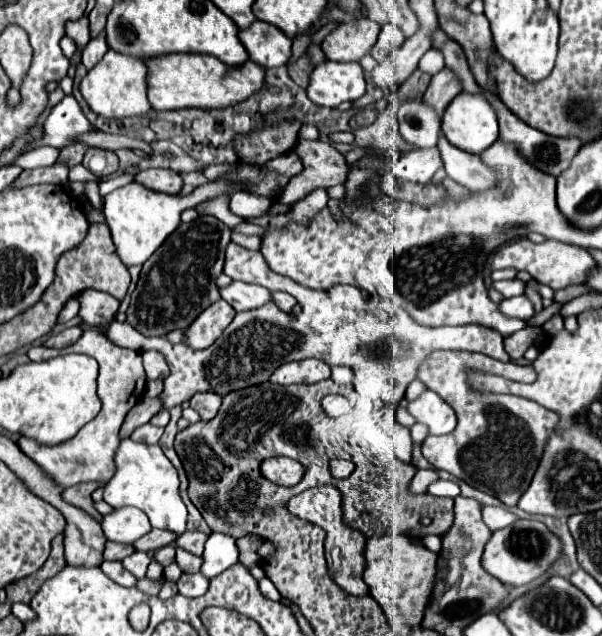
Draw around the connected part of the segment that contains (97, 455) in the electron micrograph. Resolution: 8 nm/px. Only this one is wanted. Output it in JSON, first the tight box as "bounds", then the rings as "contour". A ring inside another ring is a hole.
{"bounds":[18,328,146,486],"contour":[[[86,328],[80,340],[68,348],[44,348],[44,346],[34,346],[28,350],[28,358],[32,362],[42,362],[58,354],[68,354],[68,352],[80,352],[86,356],[92,356],[100,364],[100,376],[98,376],[98,396],[102,400],[102,410],[100,414],[72,438],[72,442],[64,442],[64,446],[40,446],[38,442],[32,442],[30,438],[20,436],[18,446],[20,450],[40,466],[40,470],[56,484],[56,486],[74,486],[82,482],[108,482],[114,474],[114,462],[112,456],[120,444],[120,426],[128,414],[128,410],[140,400],[144,386],[146,386],[146,374],[142,366],[140,352],[120,348],[114,342],[110,342],[100,330],[96,328]]]}

